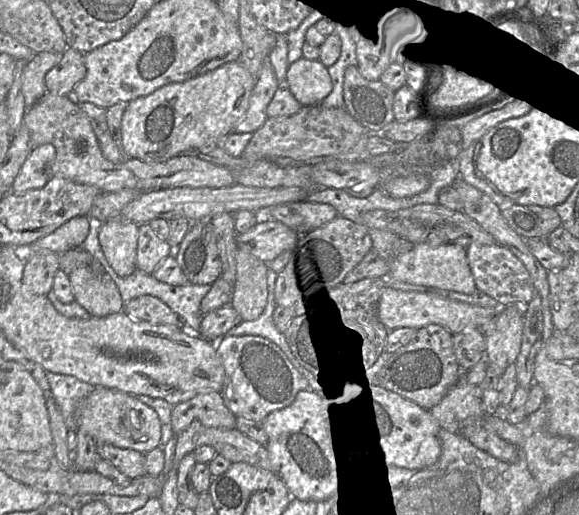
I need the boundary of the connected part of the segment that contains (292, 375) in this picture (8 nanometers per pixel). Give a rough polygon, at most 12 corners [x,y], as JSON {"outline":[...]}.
{"outline":[[225,335],[219,393],[263,422],[312,389],[265,337]]}

